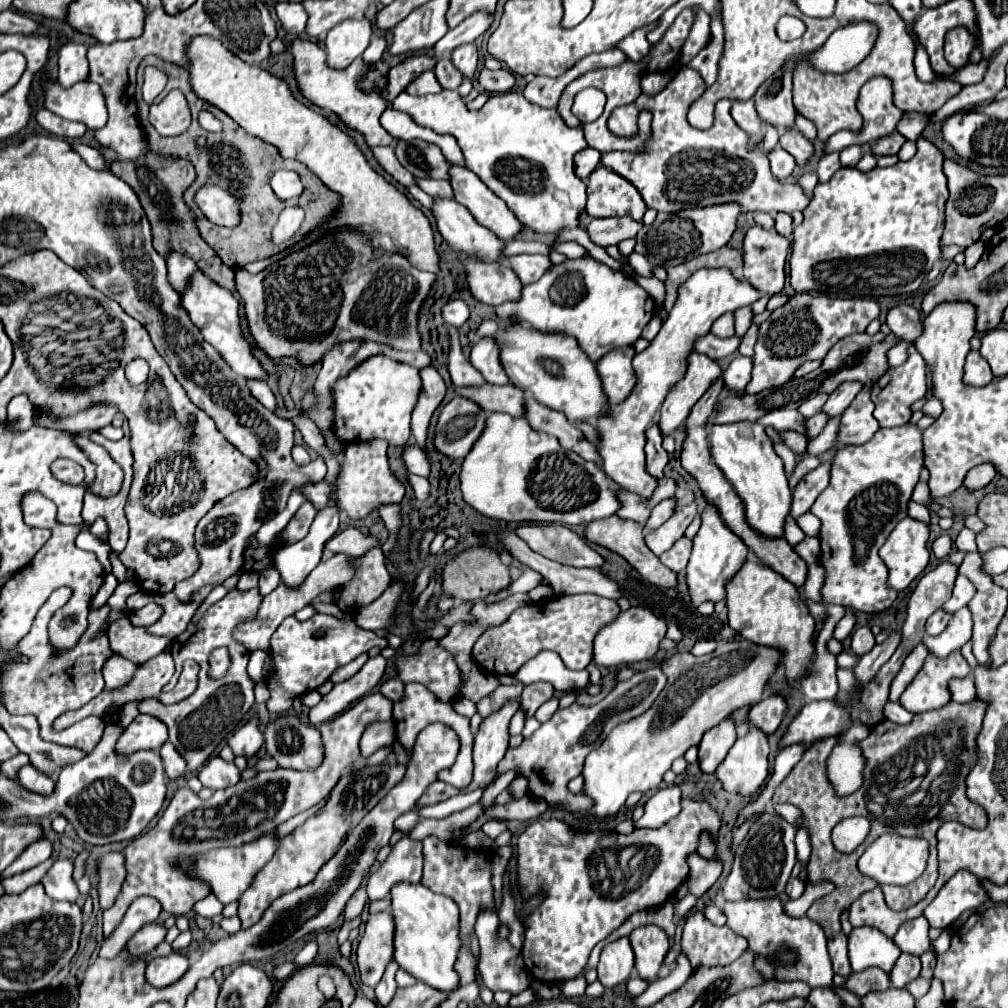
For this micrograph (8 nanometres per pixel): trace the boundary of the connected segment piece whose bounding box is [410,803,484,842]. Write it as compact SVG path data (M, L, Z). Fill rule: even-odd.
M477 803L462 812L454 812L442 820L420 820L416 828L410 832L410 836L416 840L424 840L426 836L436 836L444 842L454 842L454 832L474 822L483 811L484 809Z

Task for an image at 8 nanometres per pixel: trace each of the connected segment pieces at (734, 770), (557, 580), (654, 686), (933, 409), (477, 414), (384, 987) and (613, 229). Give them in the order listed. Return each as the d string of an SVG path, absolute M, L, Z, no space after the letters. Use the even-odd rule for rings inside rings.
M750 728L742 736L738 736L738 740L730 748L724 764L720 764L720 768L716 770L716 778L724 784L726 792L734 792L740 796L754 796L762 790L762 786L766 784L766 780L770 776L768 752L770 752L770 748L768 748L766 736L762 732L756 732L756 728Z
M514 532L512 536L508 536L508 552L528 568L540 572L546 580L550 580L556 596L582 592L598 594L612 600L622 596L616 584L612 584L612 580L608 580L598 568L568 568L564 564L552 562L530 550L528 544L524 544L524 540L520 540Z
M654 666L650 670L634 674L630 680L618 682L616 688L598 704L592 706L580 706L572 704L568 708L558 708L554 716L544 722L530 738L526 738L518 748L508 748L504 760L498 766L498 776L502 776L508 770L516 770L518 776L528 778L528 794L534 794L554 810L564 812L578 812L592 808L592 800L584 794L570 794L566 784L576 778L582 772L584 758L596 750L596 746L602 744L602 740L610 734L610 730L622 722L630 720L634 716L640 716L646 712L662 688L666 686L666 676L660 666Z
M929 398L922 408L926 416L939 417L943 411L942 403L936 398Z
M454 396L454 400L440 412L434 440L436 448L448 458L464 458L484 432L488 416L490 414L476 402L464 396Z
M392 960L392 964L388 966L388 972L380 980L380 984L376 986L376 1002L380 1006L388 1006L390 1000L394 998L394 994L396 994L396 980L394 980L396 970L398 970L398 964Z
M592 218L584 230L590 234L590 240L602 248L618 244L620 240L634 238L642 224L624 218Z

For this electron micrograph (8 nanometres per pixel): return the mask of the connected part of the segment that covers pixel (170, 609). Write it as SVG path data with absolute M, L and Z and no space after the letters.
M214 586L200 588L200 592L196 592L196 600L192 600L192 604L180 604L180 602L174 598L172 592L170 592L170 594L156 594L154 600L156 600L158 604L164 604L164 612L166 612L166 614L164 614L156 624L148 626L146 630L148 630L150 634L154 634L154 636L166 636L166 638L174 640L176 636L180 636L180 634L186 630L190 618L194 616L194 612L198 610L200 602L210 594L212 588L214 588Z

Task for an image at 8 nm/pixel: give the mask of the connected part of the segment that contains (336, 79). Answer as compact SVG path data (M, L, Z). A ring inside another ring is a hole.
M300 38L292 40L290 52L294 54L294 72L296 72L300 90L308 100L312 100L314 104L326 110L336 112L348 128L362 132L370 146L390 146L394 142L394 138L380 124L380 114L388 106L388 102L380 96L380 90L386 84L386 80L380 80L374 92L364 92L360 88L360 78L366 72L366 64L362 58L358 58L356 62L352 62L352 66L344 70L334 70L326 64L326 52L322 48L318 48L316 44L308 40L300 40Z

